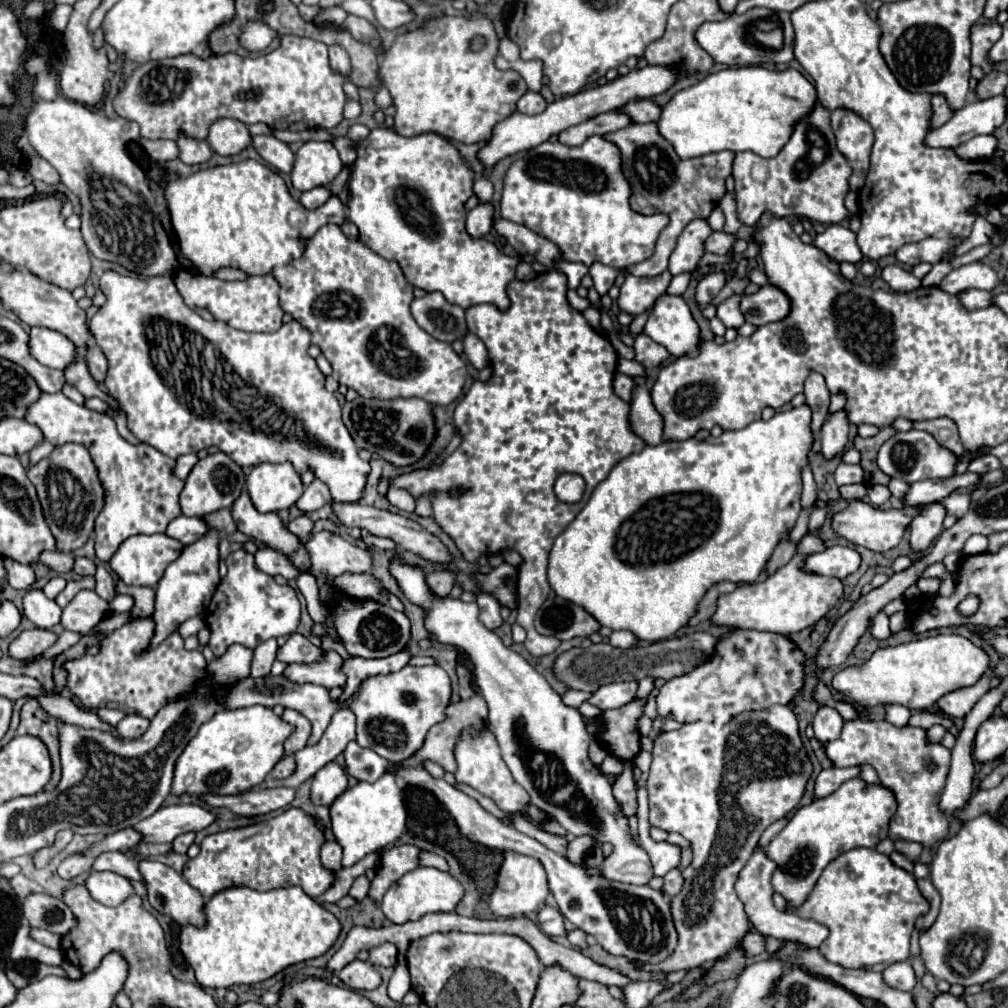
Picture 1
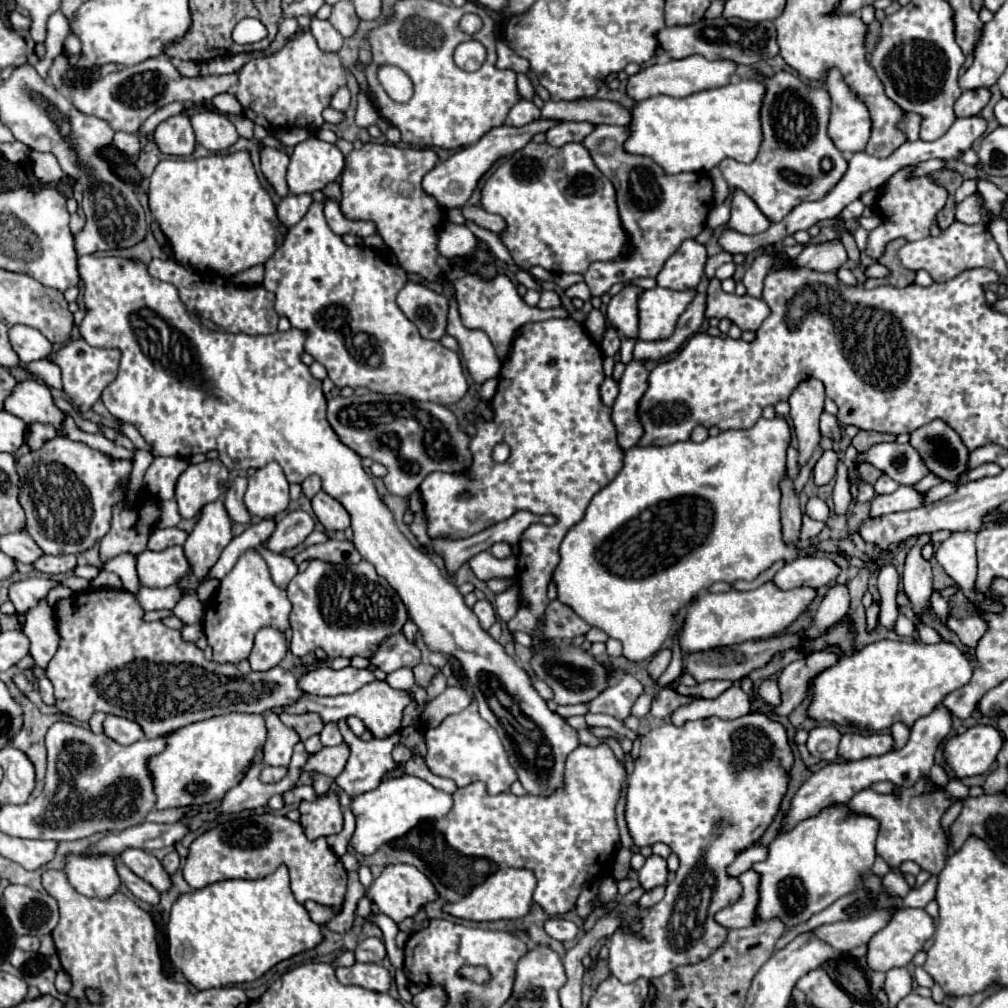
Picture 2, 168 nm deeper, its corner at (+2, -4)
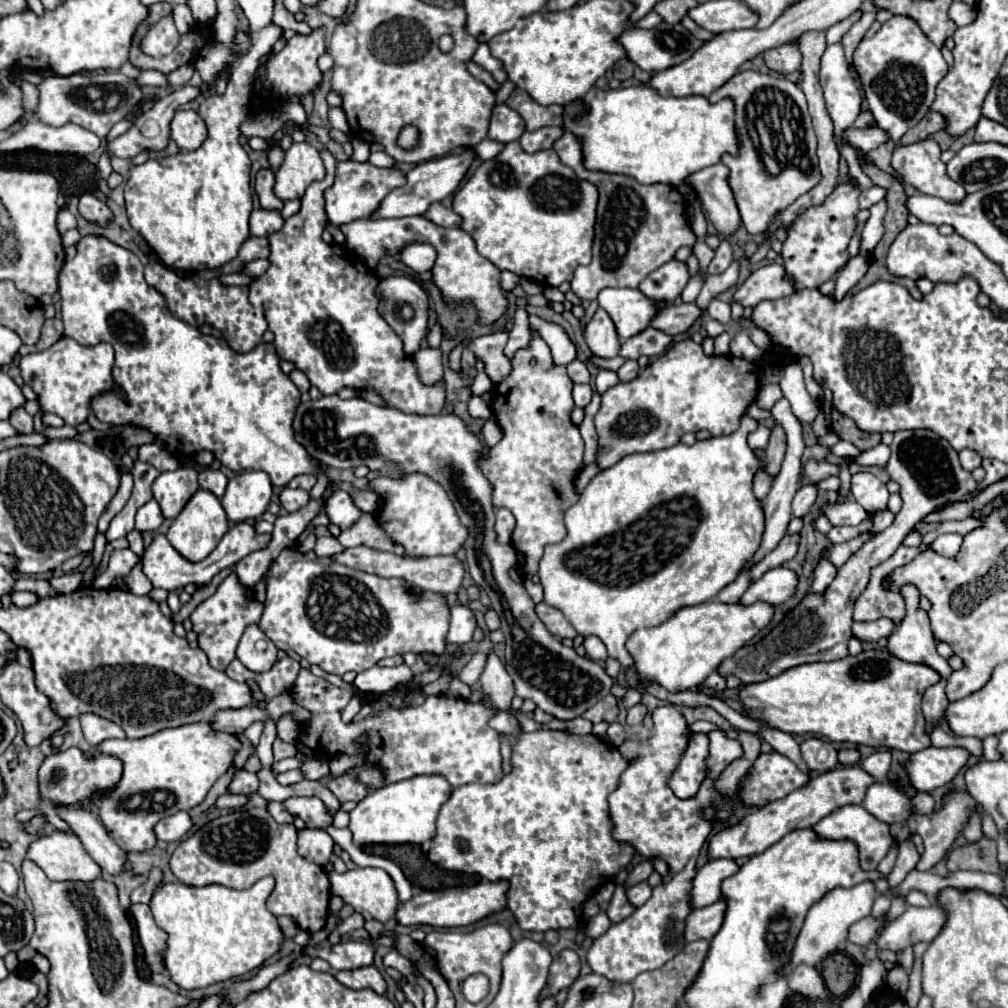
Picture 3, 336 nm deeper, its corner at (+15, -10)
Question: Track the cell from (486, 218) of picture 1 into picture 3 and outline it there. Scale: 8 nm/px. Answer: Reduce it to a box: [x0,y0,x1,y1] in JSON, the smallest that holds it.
[401,244,437,272]

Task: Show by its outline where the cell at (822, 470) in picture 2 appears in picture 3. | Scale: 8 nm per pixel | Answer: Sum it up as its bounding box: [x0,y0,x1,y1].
[793,486,817,516]

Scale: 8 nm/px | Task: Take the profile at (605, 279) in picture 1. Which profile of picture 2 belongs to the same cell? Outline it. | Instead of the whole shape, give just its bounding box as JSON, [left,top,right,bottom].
[582,124,714,296]

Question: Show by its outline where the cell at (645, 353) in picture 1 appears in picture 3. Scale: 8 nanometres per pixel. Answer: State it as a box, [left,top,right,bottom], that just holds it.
[621,328,673,360]

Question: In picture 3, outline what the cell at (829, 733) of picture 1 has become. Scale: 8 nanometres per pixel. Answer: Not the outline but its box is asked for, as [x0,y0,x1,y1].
[801,738,837,772]

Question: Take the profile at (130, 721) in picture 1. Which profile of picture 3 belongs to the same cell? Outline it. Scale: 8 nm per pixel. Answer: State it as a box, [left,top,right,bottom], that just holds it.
[81,714,125,748]

